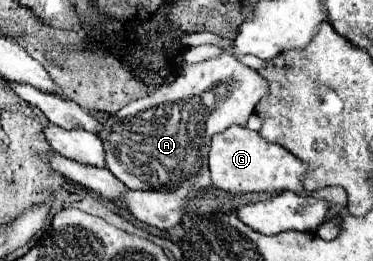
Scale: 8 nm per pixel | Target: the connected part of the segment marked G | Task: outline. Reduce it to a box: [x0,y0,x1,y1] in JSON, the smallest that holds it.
[209,126,307,194]

